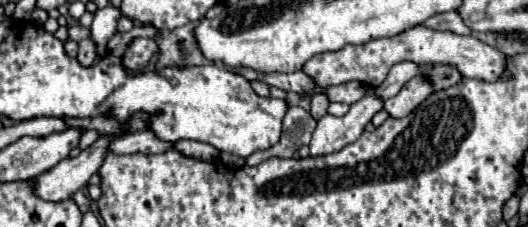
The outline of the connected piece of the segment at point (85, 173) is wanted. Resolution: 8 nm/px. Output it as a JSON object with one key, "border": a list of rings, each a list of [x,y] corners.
{"border":[[[100,136],[90,148],[82,150],[80,156],[66,158],[52,170],[34,178],[34,194],[48,202],[62,202],[72,198],[100,168],[106,156],[106,140],[110,140],[110,136]]]}

